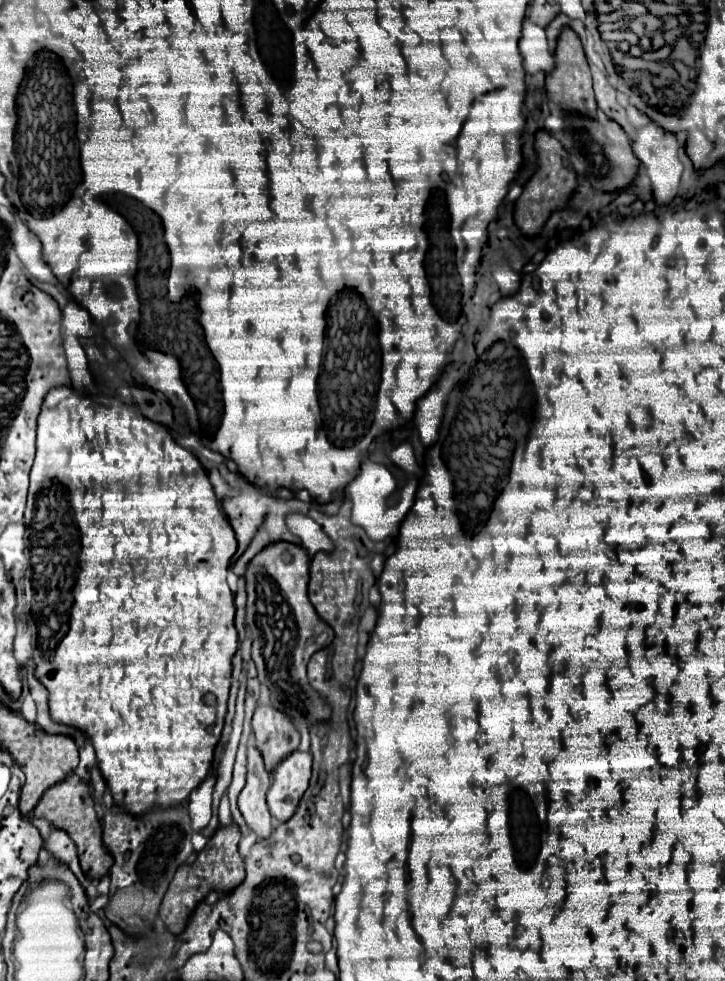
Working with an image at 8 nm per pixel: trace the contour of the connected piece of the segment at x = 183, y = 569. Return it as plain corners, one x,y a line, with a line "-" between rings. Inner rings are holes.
67,386
53,388
39,414
37,456
31,468
25,526
31,552
31,568
27,568
23,576
27,622
33,644
35,678
49,692
51,718
59,724
81,730
91,740
99,770
115,804
123,808
123,812
141,816
143,812
151,812
151,808
169,808
171,804
189,802
191,792
207,778
215,746
221,738
231,688
231,658
237,650
237,630
233,624
235,604
227,586
227,568
237,550
237,540
217,502
207,470
189,450
173,440
169,428
139,416
133,406
123,404
119,398
107,398
105,394
79,394
75,388
-
207,694
217,698
213,706
205,702

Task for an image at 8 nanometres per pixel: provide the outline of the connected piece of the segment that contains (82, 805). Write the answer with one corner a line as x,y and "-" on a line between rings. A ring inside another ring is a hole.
71,774
63,784
55,784
53,788
49,788
43,794
43,798
39,800
33,816
45,818
53,828
65,830
71,836
71,840
75,842
77,852
79,852
81,868
87,876
101,880
103,876
109,874
109,870
113,866
113,858
105,850
103,840
101,840
101,822
97,820
97,814
95,814
95,804
89,794
89,784
83,782
77,774

